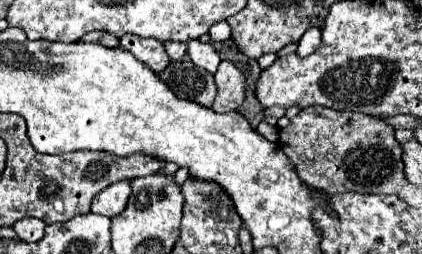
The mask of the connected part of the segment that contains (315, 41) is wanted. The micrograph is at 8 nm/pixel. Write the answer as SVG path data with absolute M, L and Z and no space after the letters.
M310 27L310 29L304 33L304 37L298 41L296 55L300 55L300 57L308 57L308 55L312 55L312 51L316 51L316 47L320 47L320 37L322 37L320 29Z

